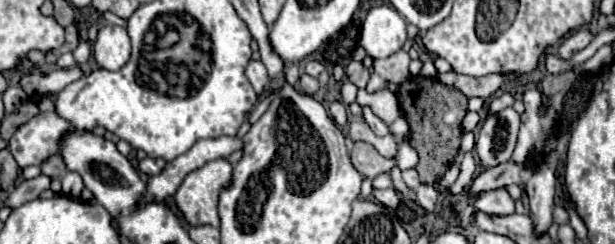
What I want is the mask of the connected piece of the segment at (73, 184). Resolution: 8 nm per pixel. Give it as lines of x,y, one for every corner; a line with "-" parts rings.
68,171
64,177
62,177
62,195
66,197
74,197
74,199
80,199
80,191
82,191
82,177
74,171

